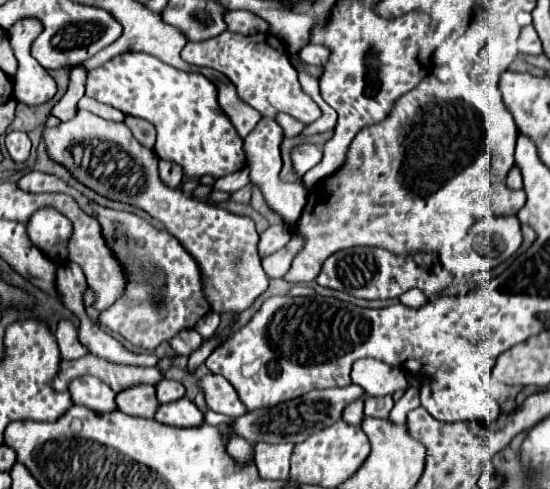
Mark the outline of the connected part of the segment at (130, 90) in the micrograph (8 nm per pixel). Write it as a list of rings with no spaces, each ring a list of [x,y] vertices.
[[[122,53],[120,57],[114,57],[112,61],[104,63],[100,69],[94,69],[92,73],[88,73],[86,95],[100,103],[112,105],[114,109],[122,111],[124,115],[142,117],[142,119],[150,121],[158,131],[158,139],[154,145],[156,155],[160,159],[176,161],[178,165],[182,165],[182,169],[188,177],[212,175],[218,179],[218,177],[230,175],[234,171],[240,171],[246,165],[246,157],[242,151],[242,139],[236,133],[236,129],[232,129],[232,123],[228,121],[228,117],[224,117],[224,111],[218,105],[216,87],[200,73],[180,71],[180,69],[176,69],[168,63],[162,63],[160,59],[146,55],[146,53]]]

